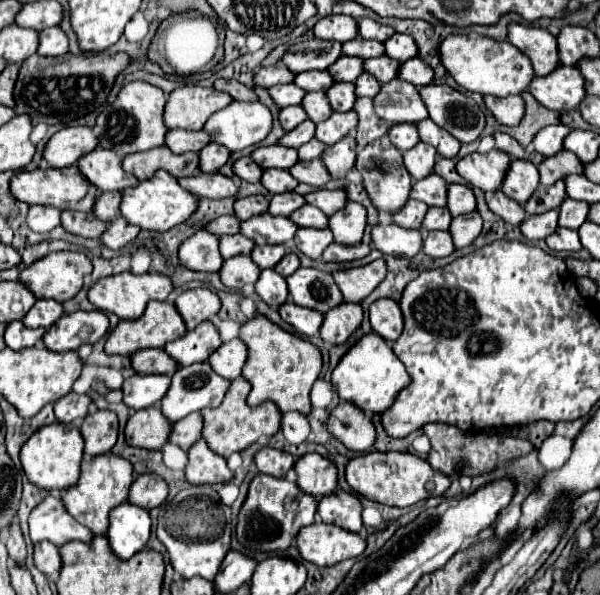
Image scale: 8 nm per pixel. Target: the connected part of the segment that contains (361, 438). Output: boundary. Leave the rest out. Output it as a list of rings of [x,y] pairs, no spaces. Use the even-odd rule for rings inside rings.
[[[342,402],[332,410],[328,418],[328,432],[354,452],[370,450],[376,438],[370,418],[362,414],[358,406],[350,406],[350,402]]]

